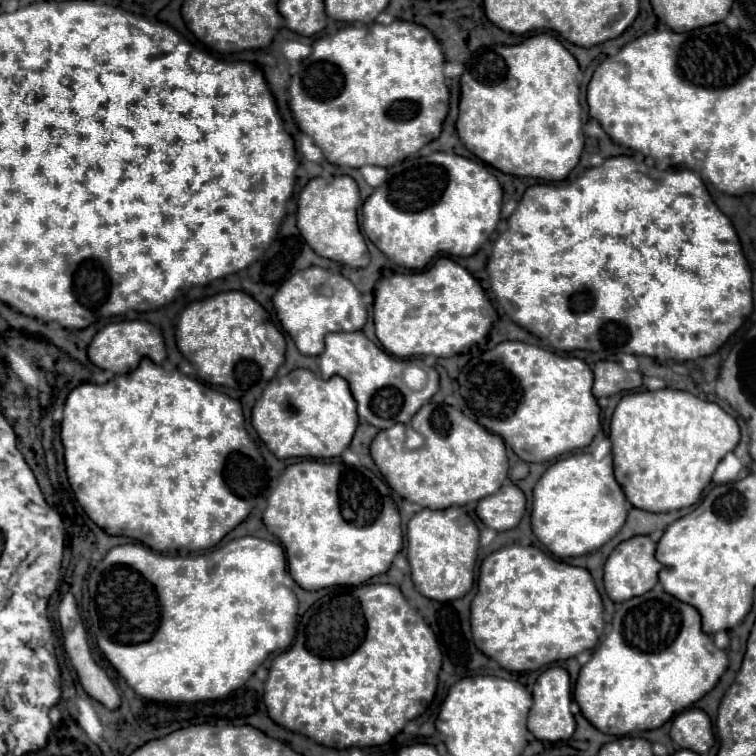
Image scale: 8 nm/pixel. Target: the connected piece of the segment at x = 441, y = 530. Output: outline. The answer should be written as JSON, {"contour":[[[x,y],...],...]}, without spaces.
{"contour":[[[460,508],[416,512],[408,522],[408,562],[416,590],[430,600],[462,598],[474,584],[474,564],[478,556],[478,526],[470,514]]]}

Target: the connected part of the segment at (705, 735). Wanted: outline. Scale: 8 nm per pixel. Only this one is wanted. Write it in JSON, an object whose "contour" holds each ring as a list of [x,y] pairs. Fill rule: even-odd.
{"contour":[[[690,708],[682,714],[678,714],[672,722],[670,736],[680,748],[694,750],[698,754],[708,752],[714,744],[710,718],[706,712],[702,712],[698,708]]]}

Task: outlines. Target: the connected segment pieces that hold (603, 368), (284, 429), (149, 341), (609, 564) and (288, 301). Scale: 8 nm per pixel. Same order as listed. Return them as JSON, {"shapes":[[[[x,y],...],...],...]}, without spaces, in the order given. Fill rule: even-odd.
{"shapes":[[[[602,360],[594,366],[594,388],[592,394],[596,398],[600,396],[612,396],[626,390],[636,390],[642,386],[642,374],[640,372],[628,372],[618,362]]],[[[292,370],[288,376],[274,378],[262,398],[254,404],[252,426],[278,458],[334,458],[340,456],[352,442],[358,426],[356,400],[344,378],[318,378],[310,370]],[[294,408],[296,416],[284,416],[284,410]]],[[[132,320],[132,322],[114,322],[104,326],[88,346],[88,358],[102,370],[110,370],[114,374],[132,372],[142,358],[150,358],[156,364],[162,364],[166,358],[166,346],[160,330],[148,322]]],[[[634,536],[614,548],[604,564],[604,588],[614,602],[626,602],[654,588],[654,584],[658,582],[658,572],[662,568],[662,564],[658,564],[658,560],[654,558],[654,552],[656,542],[650,536]]],[[[310,266],[288,278],[274,294],[272,302],[282,328],[306,356],[318,356],[324,350],[324,336],[328,332],[356,332],[366,324],[366,308],[356,286],[342,274],[320,266]]]]}

